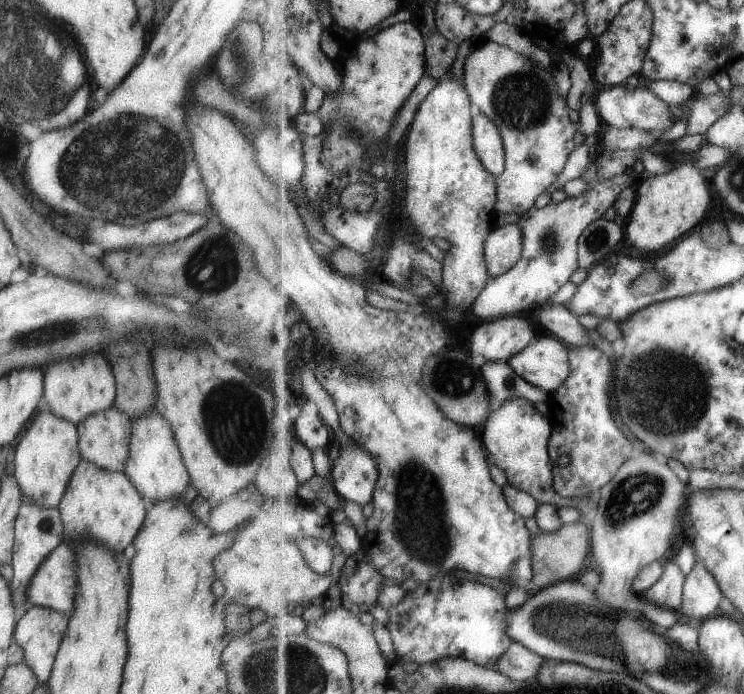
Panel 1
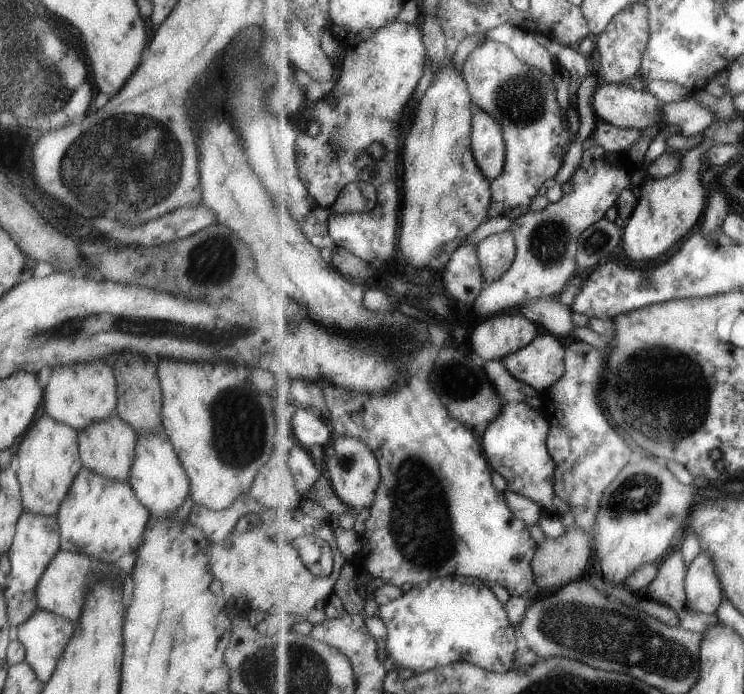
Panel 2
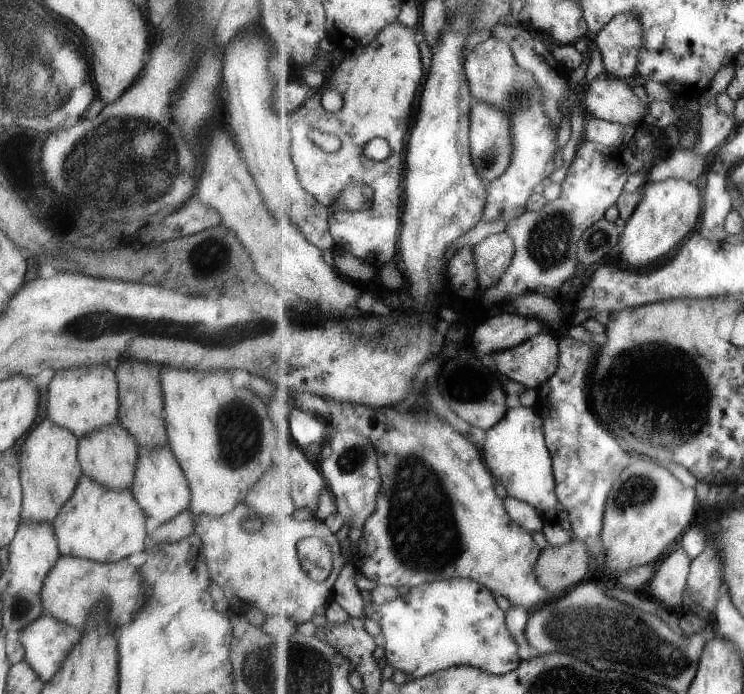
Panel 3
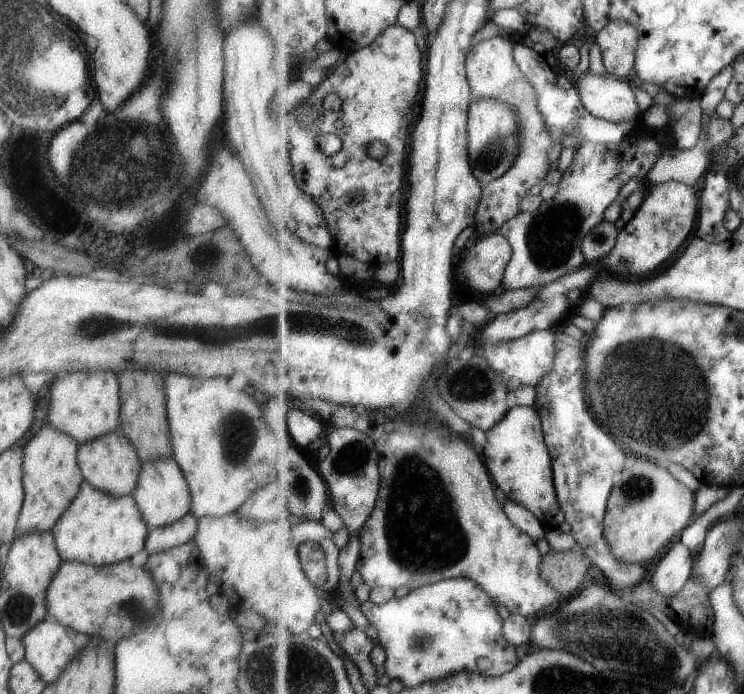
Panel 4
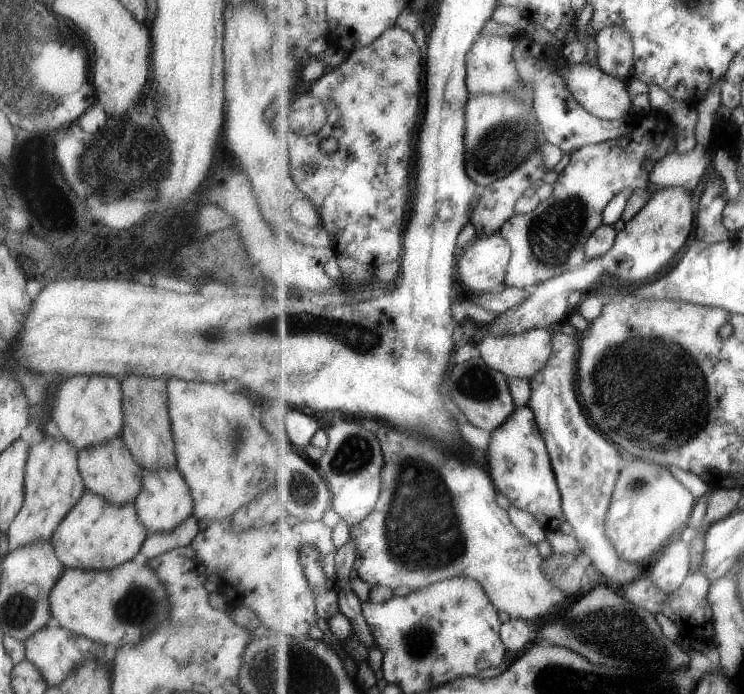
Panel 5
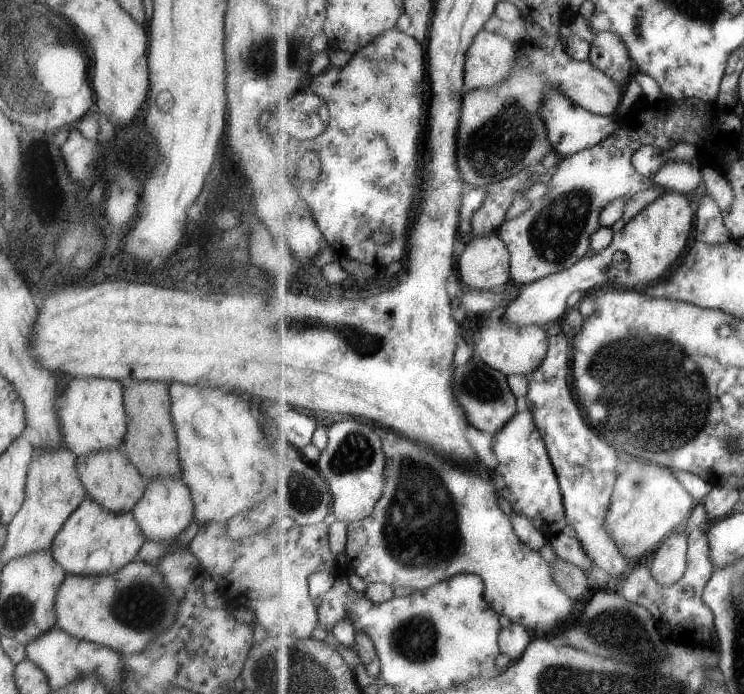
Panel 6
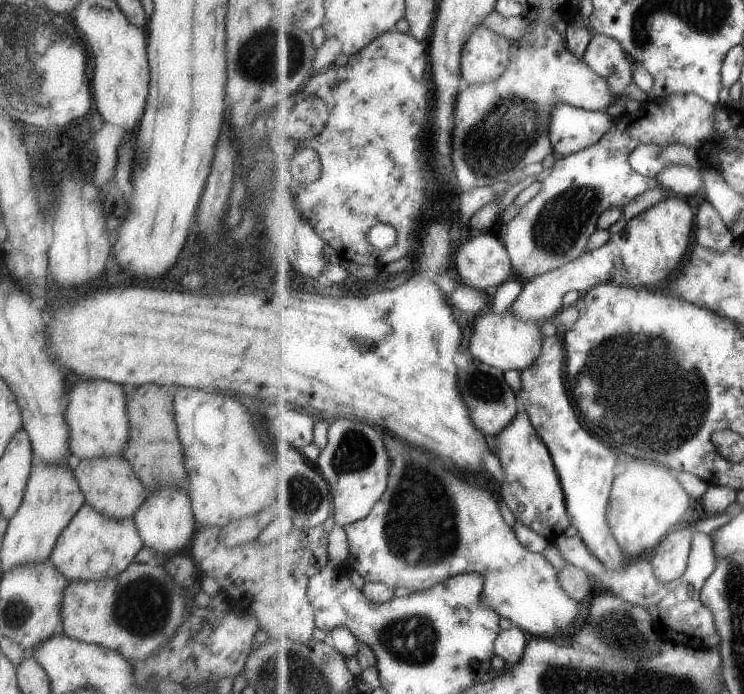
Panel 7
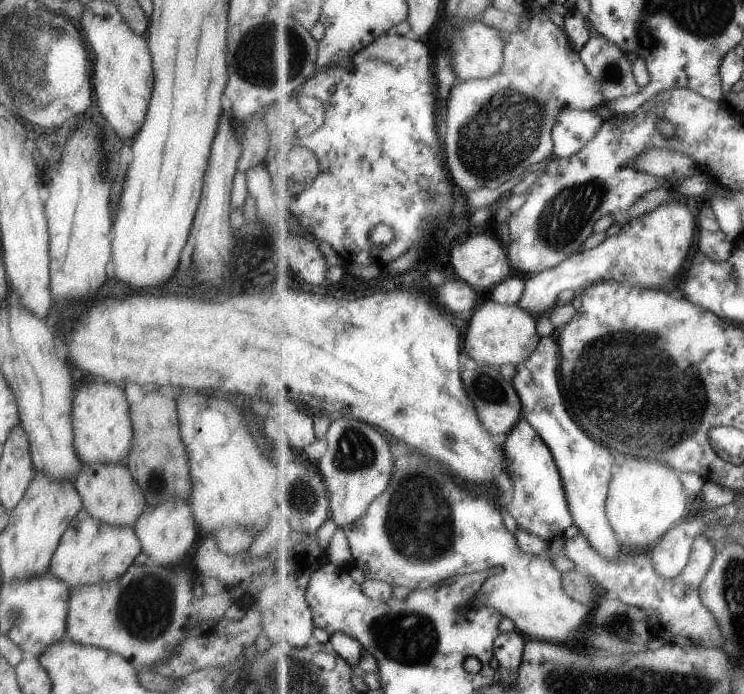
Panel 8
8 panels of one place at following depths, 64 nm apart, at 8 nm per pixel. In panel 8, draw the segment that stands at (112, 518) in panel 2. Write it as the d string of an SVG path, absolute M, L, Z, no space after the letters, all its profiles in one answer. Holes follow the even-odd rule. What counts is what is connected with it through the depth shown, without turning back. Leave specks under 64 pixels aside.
M83 508L69 521L58 541L59 544L51 555L48 571L67 584L69 589L116 579L142 551L133 527L110 527L94 519Z

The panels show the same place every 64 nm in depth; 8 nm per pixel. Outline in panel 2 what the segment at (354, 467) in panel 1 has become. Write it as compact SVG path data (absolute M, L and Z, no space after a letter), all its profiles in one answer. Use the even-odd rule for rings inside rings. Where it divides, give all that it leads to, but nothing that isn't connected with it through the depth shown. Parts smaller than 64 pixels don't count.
M335 435L332 445L335 452L332 457L325 460L323 474L333 491L347 508L347 512L355 511L357 515L362 510L371 510L382 479L377 455L364 440L357 437Z

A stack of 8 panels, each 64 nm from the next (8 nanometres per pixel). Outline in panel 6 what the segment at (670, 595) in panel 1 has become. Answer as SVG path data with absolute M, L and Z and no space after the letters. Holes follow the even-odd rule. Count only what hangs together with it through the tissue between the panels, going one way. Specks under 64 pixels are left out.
M674 531L658 548L650 560L653 576L662 585L679 582L688 569L689 532Z

